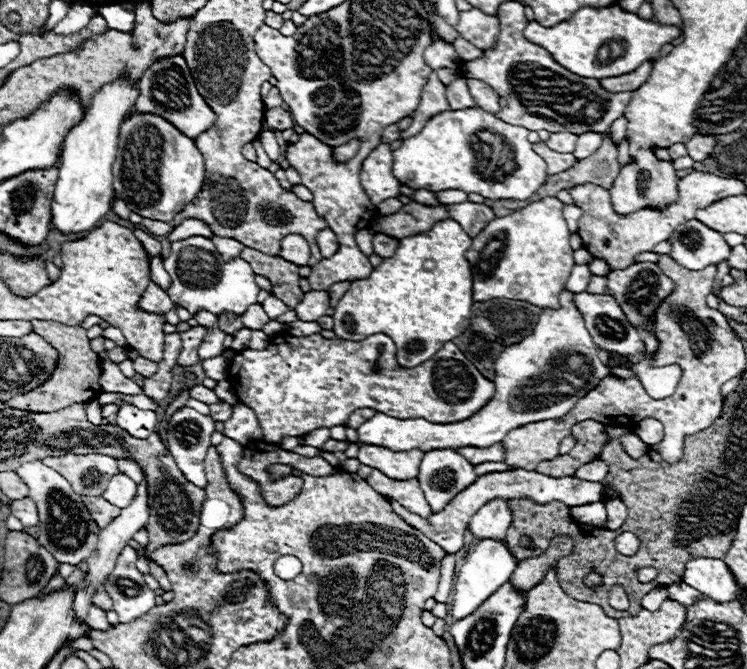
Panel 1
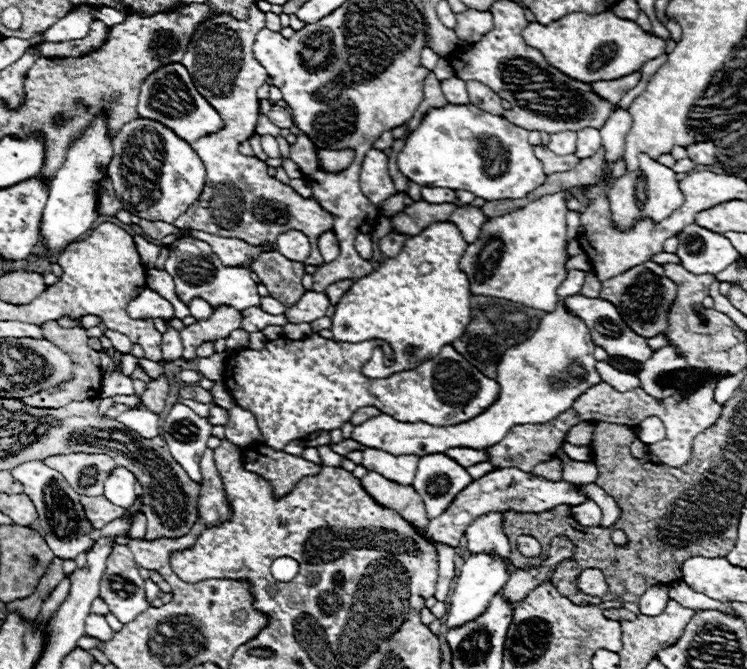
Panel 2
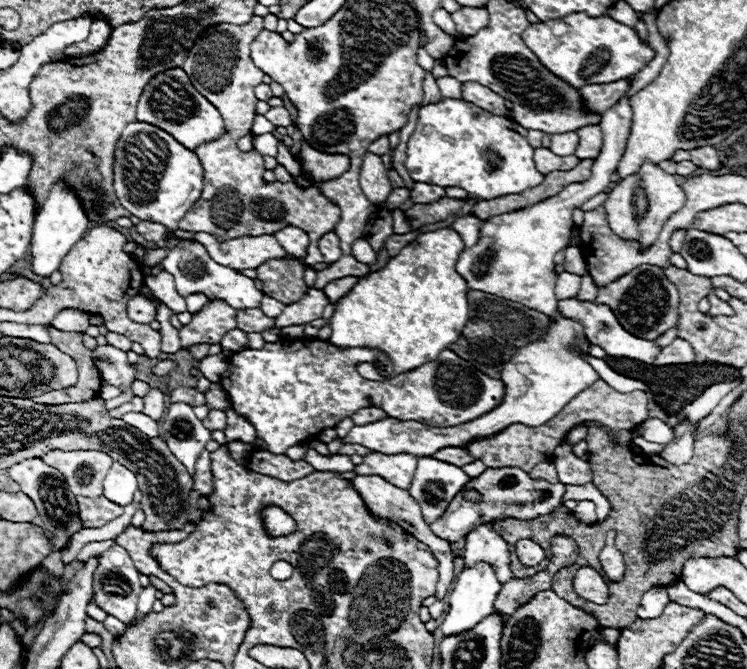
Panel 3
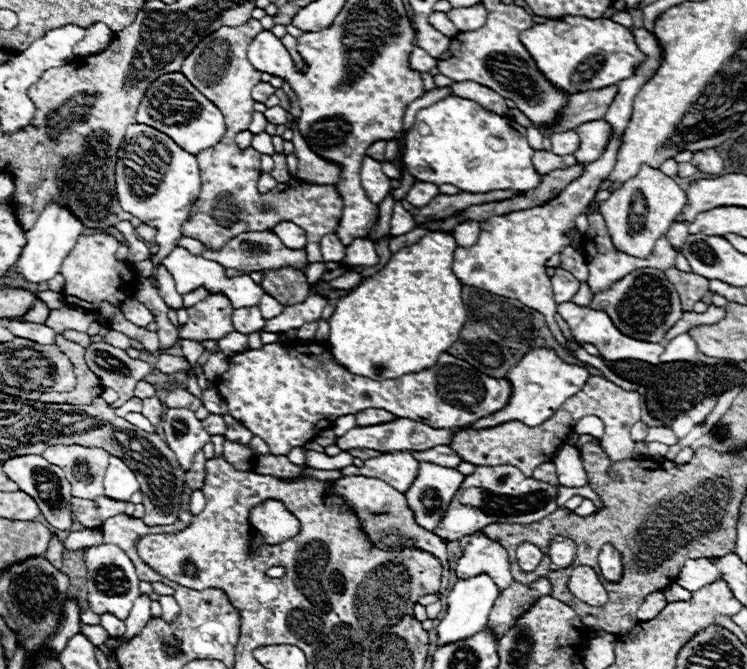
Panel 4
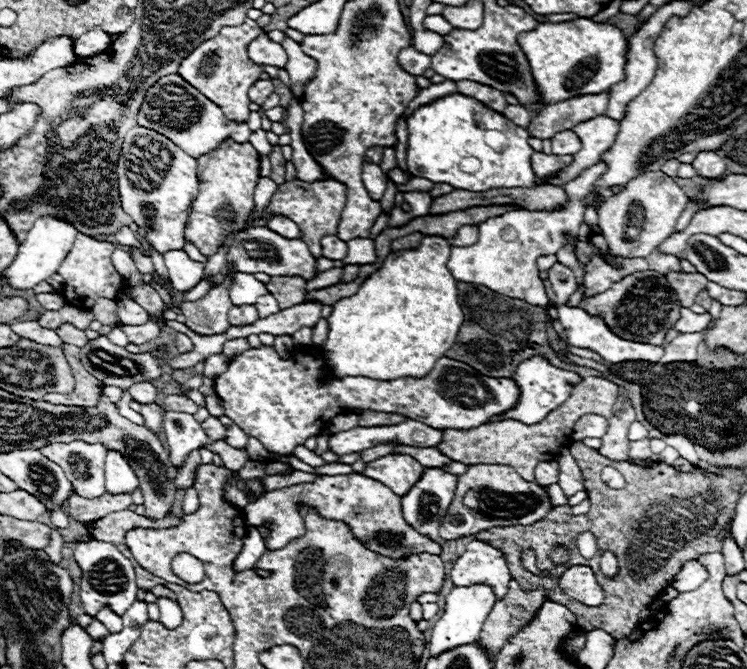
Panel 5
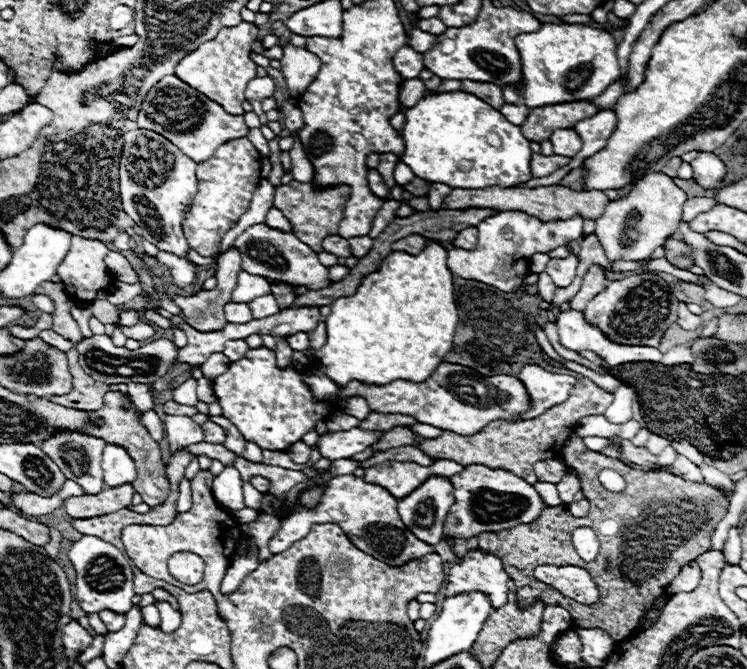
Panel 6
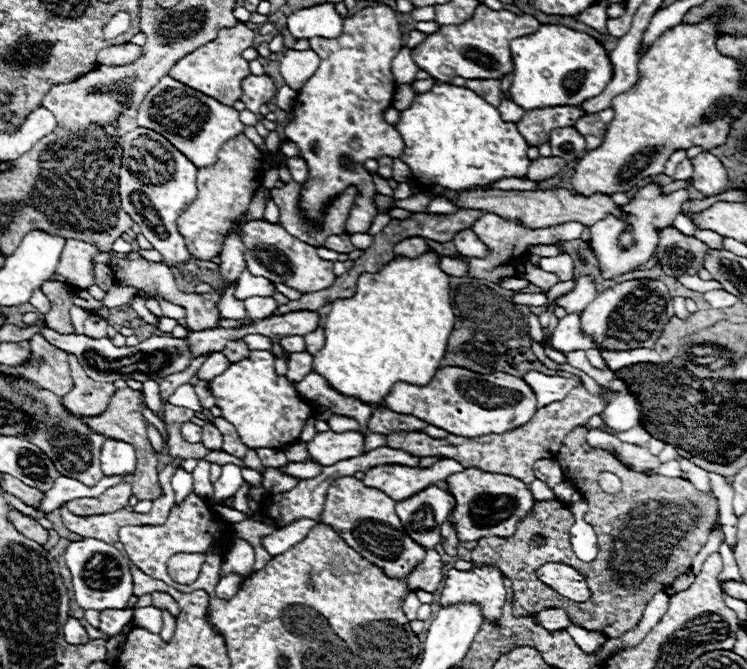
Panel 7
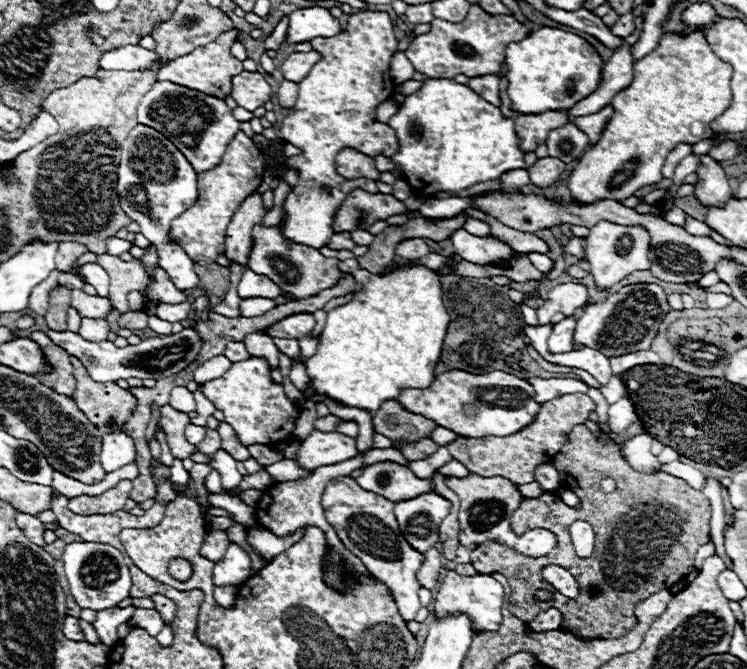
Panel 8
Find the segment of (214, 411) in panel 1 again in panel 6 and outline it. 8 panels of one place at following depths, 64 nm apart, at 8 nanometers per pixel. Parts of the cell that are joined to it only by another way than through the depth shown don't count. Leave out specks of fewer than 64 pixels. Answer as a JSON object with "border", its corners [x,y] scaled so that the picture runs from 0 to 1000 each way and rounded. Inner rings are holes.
{"border":[[[273,631],[270,634],[270,640],[273,640],[273,661],[281,661],[281,664],[297,664],[300,661],[300,643],[292,637],[292,634],[286,634],[286,631]]]}

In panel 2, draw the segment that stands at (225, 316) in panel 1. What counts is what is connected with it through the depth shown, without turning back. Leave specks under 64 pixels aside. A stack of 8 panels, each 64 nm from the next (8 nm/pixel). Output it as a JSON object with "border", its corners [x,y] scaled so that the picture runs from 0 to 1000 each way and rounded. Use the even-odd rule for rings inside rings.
{"border":[[[289,457],[278,478],[265,478],[265,481],[249,487],[246,493],[241,493],[244,517],[246,517],[244,532],[252,538],[262,535],[260,526],[268,514],[303,505],[311,493],[316,493],[321,487],[324,487],[324,472],[321,472],[321,466],[316,466],[316,460]]]}

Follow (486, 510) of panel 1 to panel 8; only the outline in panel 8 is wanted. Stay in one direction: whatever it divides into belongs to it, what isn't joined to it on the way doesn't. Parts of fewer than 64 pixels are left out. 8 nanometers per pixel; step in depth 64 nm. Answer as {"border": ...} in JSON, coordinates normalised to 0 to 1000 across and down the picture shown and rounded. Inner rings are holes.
{"border":[[[600,852],[581,891],[581,924],[594,924],[600,918],[624,918],[635,933],[635,948],[661,945],[672,927],[669,918],[672,897],[675,897],[675,879],[656,858],[616,861],[608,852]]]}

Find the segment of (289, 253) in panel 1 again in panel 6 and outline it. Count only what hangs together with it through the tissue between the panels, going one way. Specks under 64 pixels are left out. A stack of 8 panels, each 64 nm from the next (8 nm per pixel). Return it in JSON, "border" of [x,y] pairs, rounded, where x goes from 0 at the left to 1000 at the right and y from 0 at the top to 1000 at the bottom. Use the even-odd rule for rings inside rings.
{"border":[[[361,311],[359,314],[359,320],[356,320],[356,335],[361,338],[361,341],[375,341],[375,344],[388,344],[388,332],[375,320],[375,314],[372,311]]]}

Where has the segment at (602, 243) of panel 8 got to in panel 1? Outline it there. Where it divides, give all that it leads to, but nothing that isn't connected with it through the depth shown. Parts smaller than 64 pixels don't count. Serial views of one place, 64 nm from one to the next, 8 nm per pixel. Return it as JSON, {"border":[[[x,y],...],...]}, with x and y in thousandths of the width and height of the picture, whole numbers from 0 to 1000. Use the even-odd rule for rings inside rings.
{"border":[[[857,224],[851,230],[851,239],[843,242],[841,248],[835,248],[830,254],[830,260],[825,263],[819,281],[817,281],[817,299],[819,299],[819,311],[825,320],[846,320],[851,314],[859,311],[884,311],[892,305],[900,305],[908,296],[908,278],[905,278],[908,266],[905,266],[905,254],[900,251],[897,242],[881,239],[873,227],[867,224]]]}

